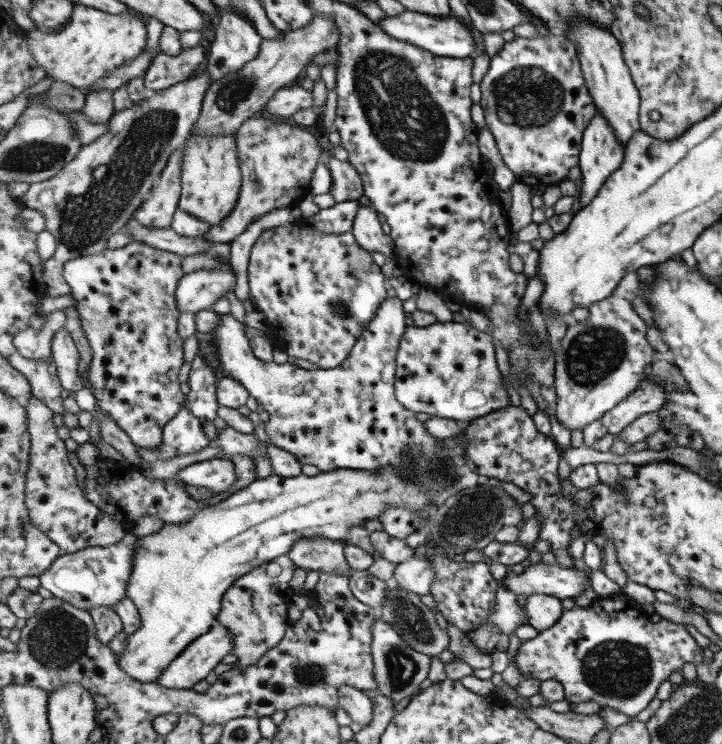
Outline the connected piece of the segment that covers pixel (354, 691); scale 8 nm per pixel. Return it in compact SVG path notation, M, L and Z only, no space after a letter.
M350 684L343 685L339 690L338 708L345 710L353 721L363 726L369 726L374 719L373 700L364 691Z

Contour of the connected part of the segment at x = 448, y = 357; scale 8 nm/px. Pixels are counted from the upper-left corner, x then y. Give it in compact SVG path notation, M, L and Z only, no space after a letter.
M437 322L432 326L407 328L398 350L396 390L399 402L409 410L424 412L432 417L448 418L469 424L476 418L509 406L509 392L495 358L495 341L489 333L459 322Z

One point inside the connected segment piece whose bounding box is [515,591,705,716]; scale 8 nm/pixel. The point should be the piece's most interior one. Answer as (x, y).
(611, 653)

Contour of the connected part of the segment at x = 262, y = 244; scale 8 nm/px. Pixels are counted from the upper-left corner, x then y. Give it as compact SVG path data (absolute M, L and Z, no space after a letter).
M304 221L304 225L293 223L293 226L283 225L263 231L258 242L254 244L250 256L250 265L248 268L249 289L253 304L264 313L266 323L271 324L271 326L275 328L275 334L285 342L282 349L286 350L296 359L301 358L308 360L319 369L329 370L330 368L341 366L343 362L350 357L351 351L358 343L359 337L362 336L363 331L374 321L381 305L387 302L387 290L391 290L392 284L391 278L387 278L387 270L383 270L382 265L377 266L377 264L375 264L375 258L371 256L369 250L365 250L365 248L357 242L357 237L353 234L353 231L343 234L325 234L317 229L314 230L313 227L309 228L309 224L310 223Z

